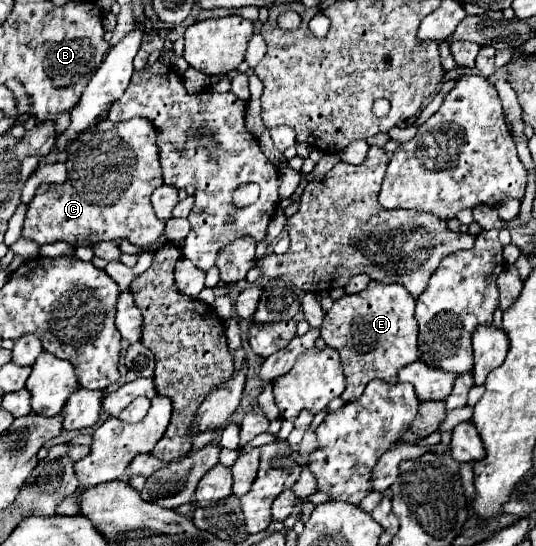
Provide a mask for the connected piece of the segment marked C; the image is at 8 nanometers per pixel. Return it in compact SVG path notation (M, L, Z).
M133 117L129 121L111 123L109 119L99 123L97 127L81 133L75 141L67 147L67 171L69 179L63 185L47 185L43 183L33 201L29 203L25 225L23 225L23 237L37 241L39 245L65 241L71 245L87 245L93 247L101 241L113 241L119 243L121 239L131 241L139 247L149 247L157 241L157 237L163 233L165 223L157 219L153 207L151 207L151 193L163 185L161 179L161 165L159 165L159 151L157 151L157 129L149 119Z

